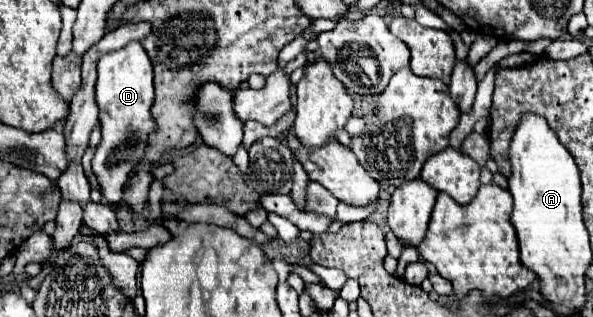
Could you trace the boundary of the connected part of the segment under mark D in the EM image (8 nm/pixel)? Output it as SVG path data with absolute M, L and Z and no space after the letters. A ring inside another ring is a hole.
M130 42L128 46L108 52L100 58L96 102L100 108L102 140L92 158L92 172L106 204L120 204L124 184L128 182L128 176L136 168L138 160L144 156L148 132L154 130L154 120L150 114L154 102L152 62L140 42Z

